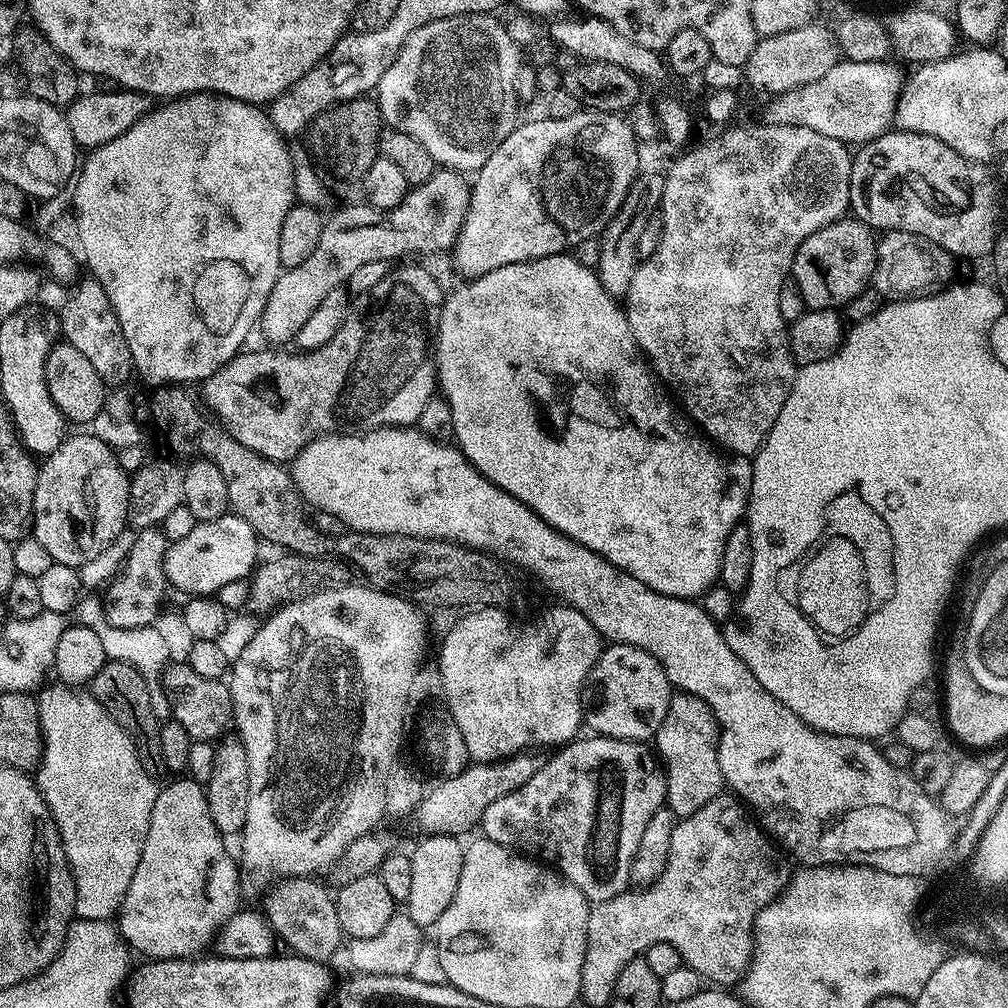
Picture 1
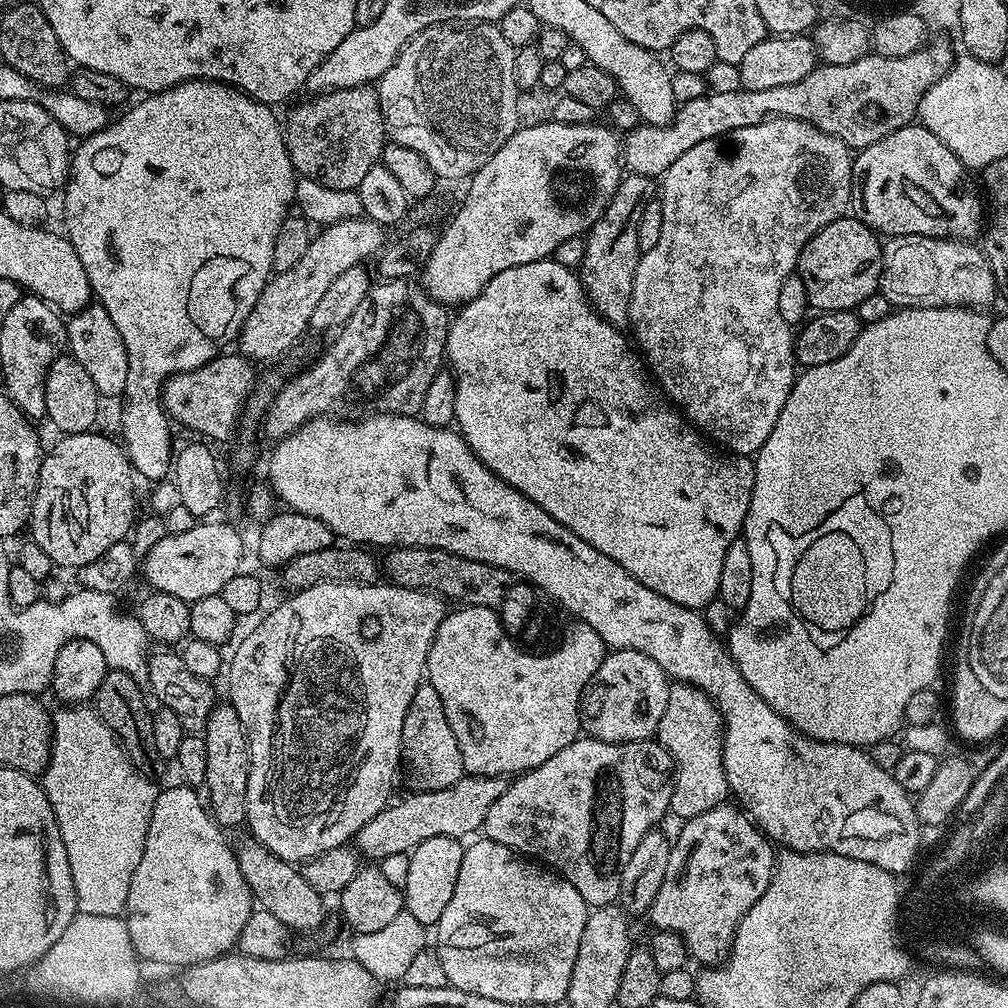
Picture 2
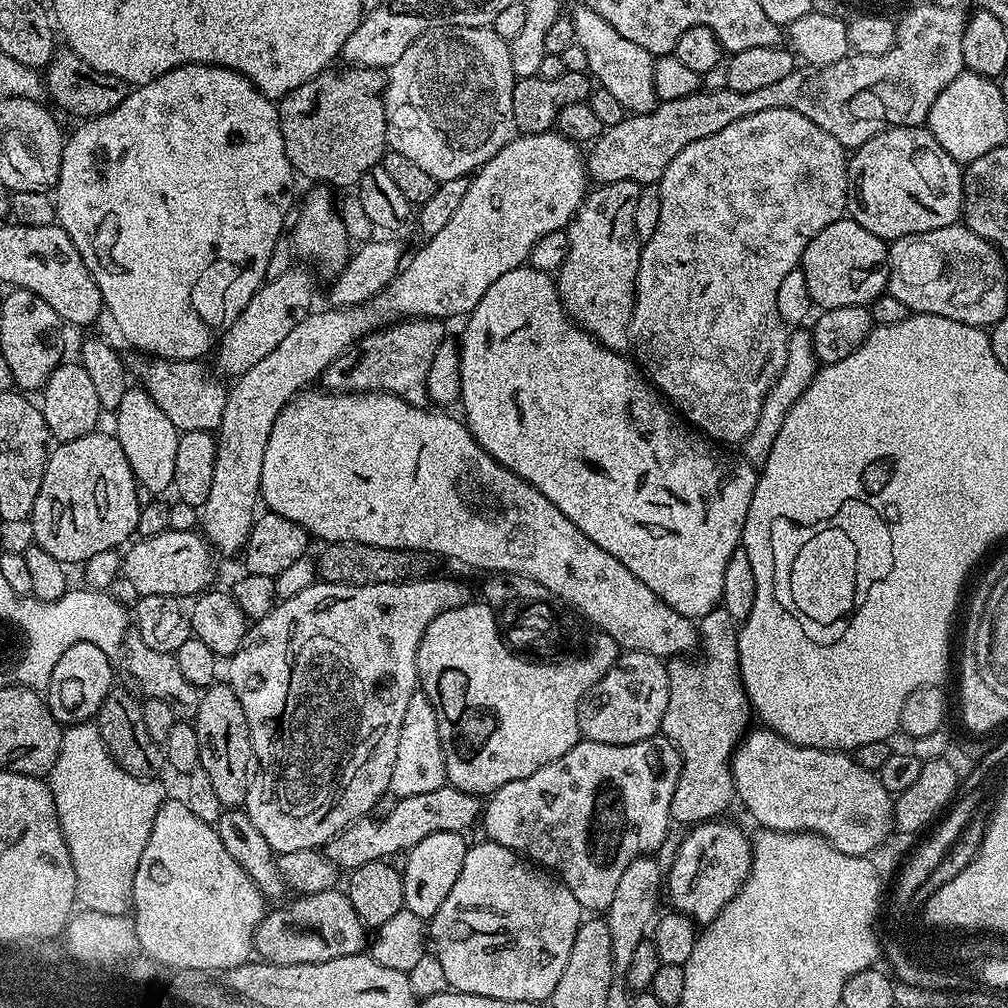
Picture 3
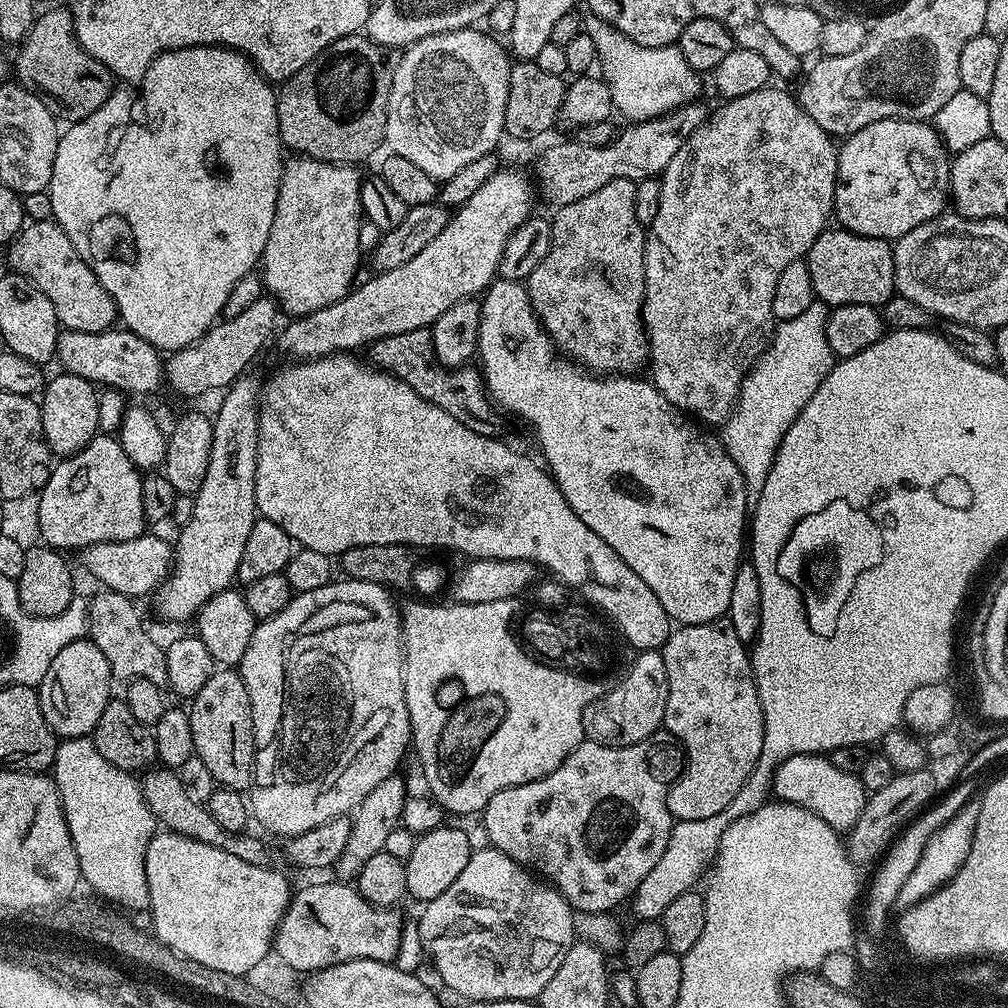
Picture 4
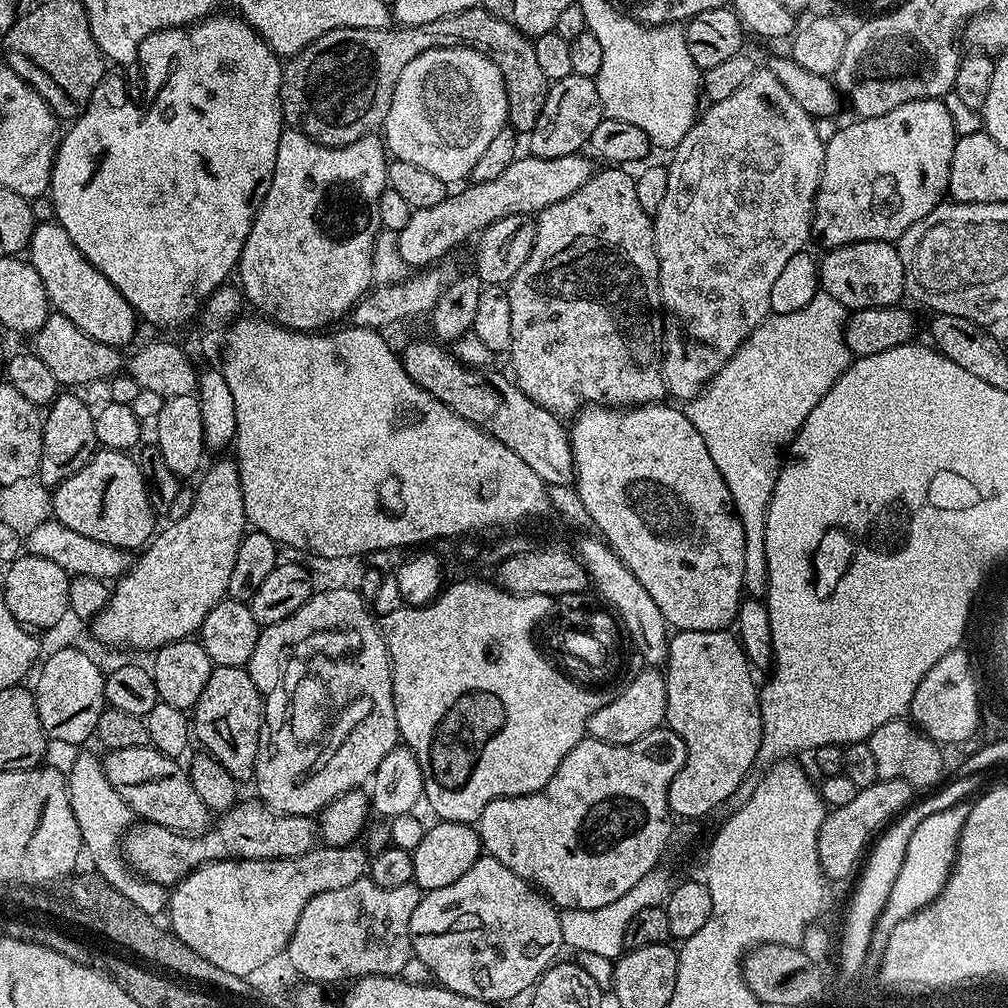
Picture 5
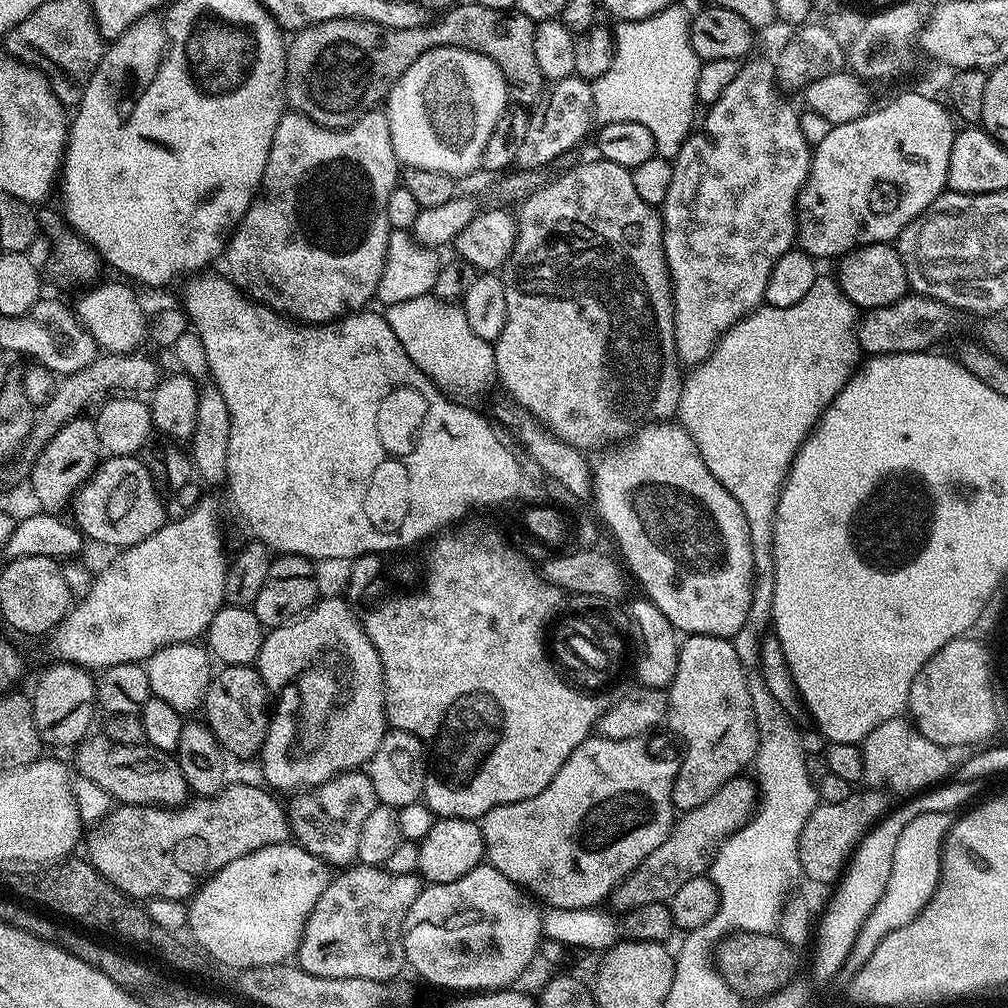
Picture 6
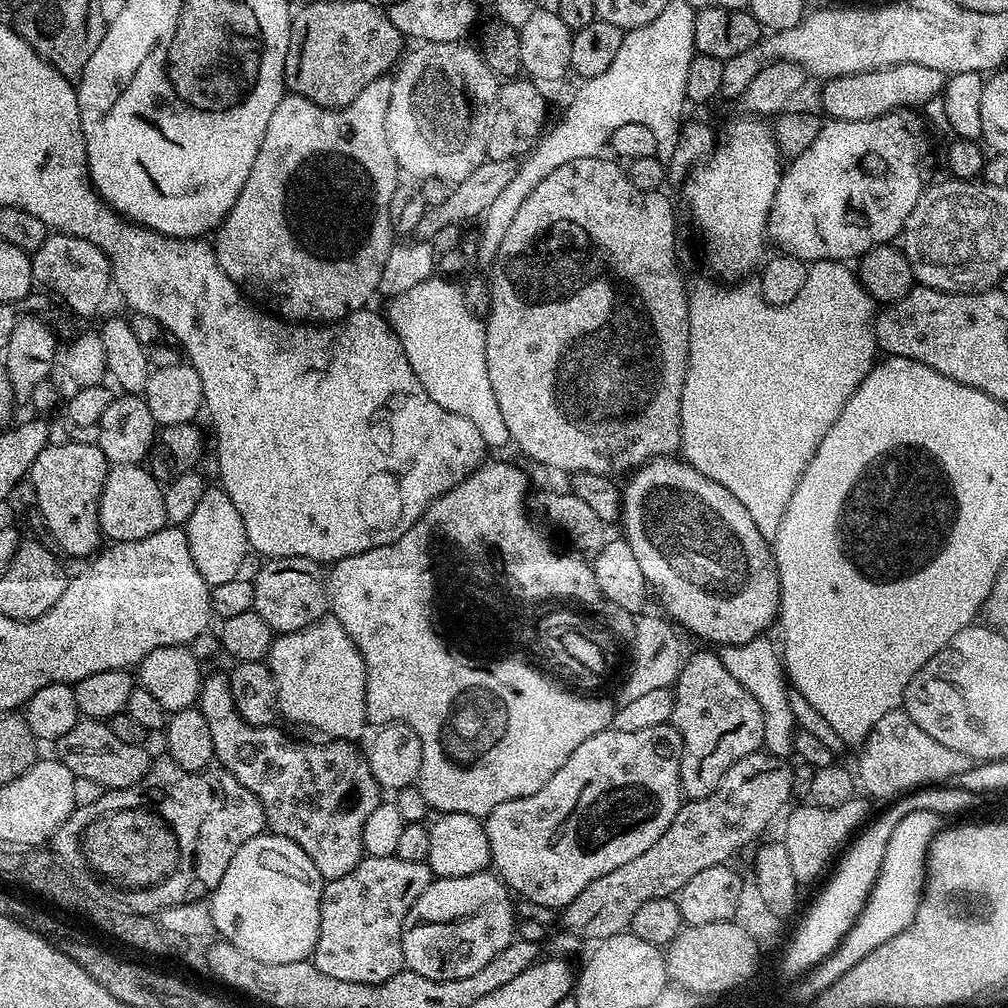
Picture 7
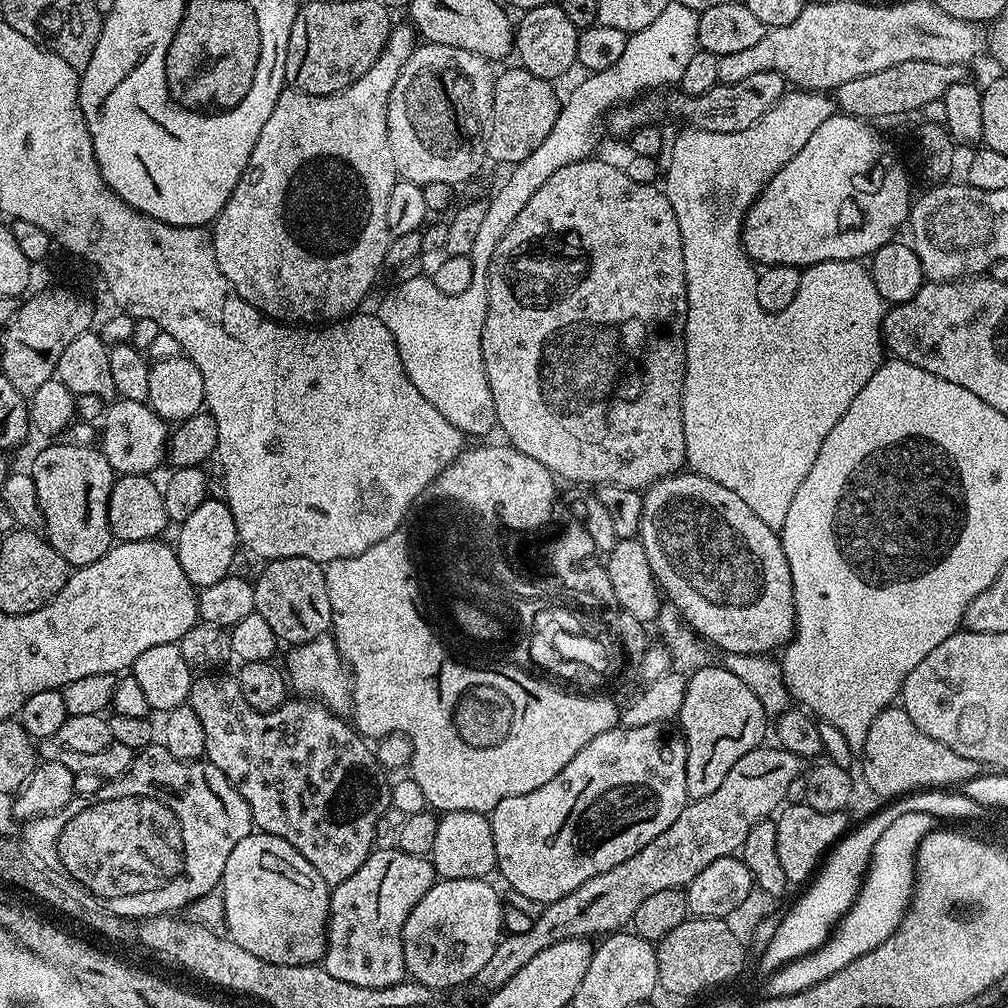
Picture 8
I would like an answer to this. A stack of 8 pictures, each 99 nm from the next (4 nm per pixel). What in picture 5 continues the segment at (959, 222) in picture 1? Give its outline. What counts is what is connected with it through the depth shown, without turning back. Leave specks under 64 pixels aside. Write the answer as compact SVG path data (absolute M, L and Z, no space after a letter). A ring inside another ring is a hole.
M943 99L934 100L915 100L914 102L906 102L902 106L894 106L894 110L890 110L881 116L866 116L863 118L853 119L853 124L848 124L845 128L840 128L832 137L827 137L824 146L824 165L822 166L822 174L820 175L820 188L816 192L816 211L812 213L812 231L815 239L820 239L824 243L825 249L841 248L844 244L853 244L854 242L862 242L863 240L887 240L889 242L899 241L902 234L906 234L906 230L910 230L910 226L914 226L914 222L918 222L922 218L926 218L926 214L930 214L930 210L934 210L945 199L948 190L948 175L950 174L950 158L954 154L954 146L957 142L956 131L954 130L954 122L950 122L950 110L946 110Z

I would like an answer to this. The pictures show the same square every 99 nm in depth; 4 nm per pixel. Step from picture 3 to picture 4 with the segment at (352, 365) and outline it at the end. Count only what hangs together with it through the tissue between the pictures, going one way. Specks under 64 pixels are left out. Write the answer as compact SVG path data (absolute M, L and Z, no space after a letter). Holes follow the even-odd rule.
M428 328L410 330L406 334L387 336L371 345L371 363L382 372L389 372L394 378L406 382L414 394L426 398L426 402L435 402L450 418L458 418L462 426L484 436L496 436L496 420L492 417L494 405L487 393L482 390L482 376L475 367L465 366L455 370L440 367L432 354L432 334Z

